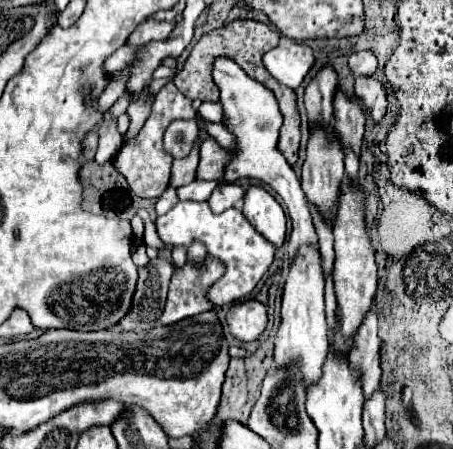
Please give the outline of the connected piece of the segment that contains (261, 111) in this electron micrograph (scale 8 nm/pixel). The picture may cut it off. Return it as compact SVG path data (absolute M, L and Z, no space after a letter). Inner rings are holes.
M220 56L214 58L212 64L212 78L216 82L216 86L220 88L220 102L224 106L224 124L230 128L230 132L236 136L238 140L238 150L232 154L232 162L226 168L224 174L224 182L236 182L238 178L256 178L262 180L266 184L270 184L284 200L290 220L292 220L292 234L290 234L290 244L288 244L288 254L290 260L294 258L298 246L302 244L310 244L310 246L318 246L318 236L312 224L312 216L308 210L308 202L306 196L300 188L300 180L296 178L292 166L284 160L284 156L276 150L278 144L278 132L282 126L282 114L278 110L278 102L274 98L274 94L260 82L256 82L254 78L250 78L236 62L234 58L228 56Z

